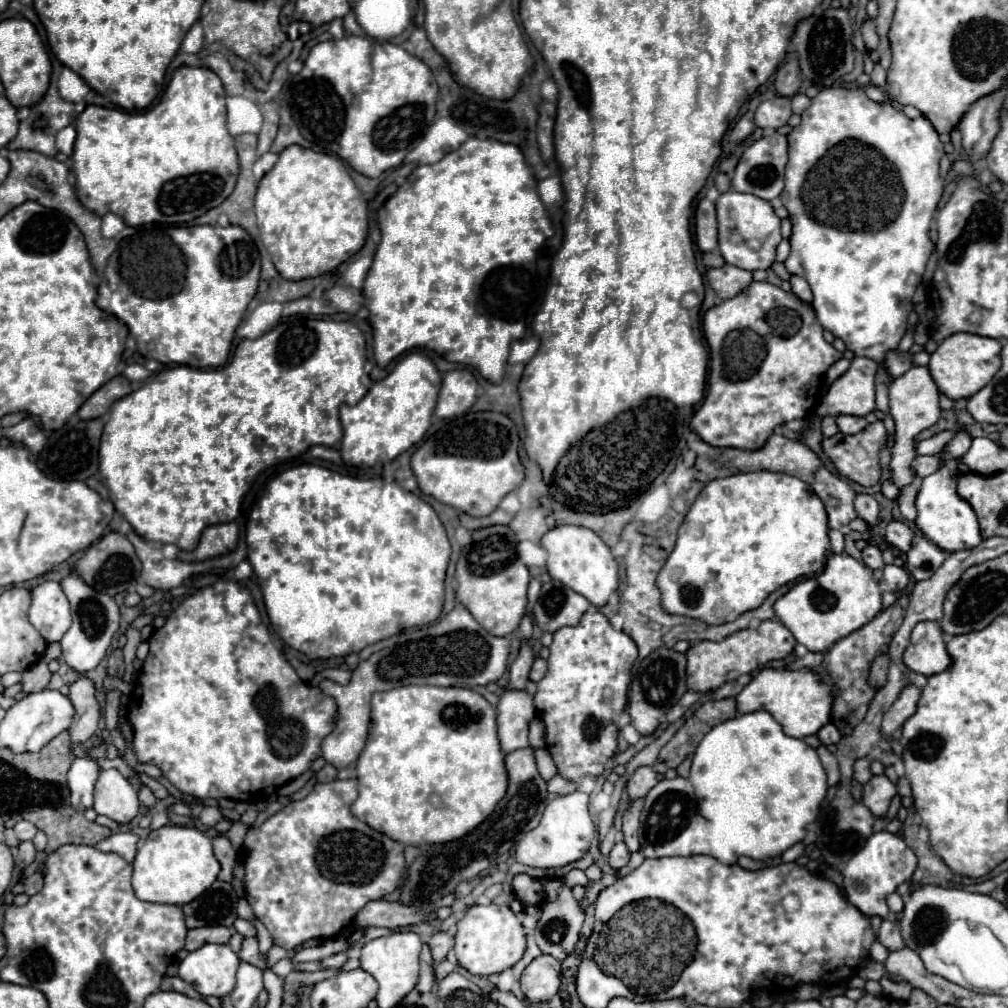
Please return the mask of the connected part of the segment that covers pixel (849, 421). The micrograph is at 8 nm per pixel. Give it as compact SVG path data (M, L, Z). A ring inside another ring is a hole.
M837 416L837 426L843 434L857 434L867 426L867 420L859 416Z

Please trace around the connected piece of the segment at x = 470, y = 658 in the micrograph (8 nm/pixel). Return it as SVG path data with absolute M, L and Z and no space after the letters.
M457 604L441 620L421 626L415 630L405 630L399 636L399 642L393 648L383 648L363 660L351 676L347 686L341 686L333 680L323 680L319 688L323 694L331 696L337 702L337 724L333 732L321 742L323 758L335 768L345 768L353 764L365 742L371 722L371 696L381 690L393 690L411 684L429 684L429 686L485 686L497 682L507 670L509 658L509 638L499 638L489 634L485 628L475 622L471 612Z

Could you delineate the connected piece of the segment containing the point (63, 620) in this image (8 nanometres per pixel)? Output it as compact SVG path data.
M41 582L31 590L31 608L29 608L29 622L37 628L37 632L47 640L47 642L59 642L63 634L71 626L71 612L69 612L69 602L57 582Z

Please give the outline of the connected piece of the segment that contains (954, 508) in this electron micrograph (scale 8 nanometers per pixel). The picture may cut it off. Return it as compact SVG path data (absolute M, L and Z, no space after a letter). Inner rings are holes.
M959 430L955 432L955 436L943 446L943 450L937 454L941 458L941 466L935 474L923 478L921 482L921 490L915 498L915 508L917 508L917 528L923 532L923 536L931 542L935 542L941 550L945 552L957 552L957 550L965 550L971 546L977 546L983 538L979 532L979 522L975 516L975 510L971 508L971 504L967 500L963 500L957 494L957 482L959 476L971 472L971 468L963 462L963 456L969 452L971 448L971 434L967 430Z

